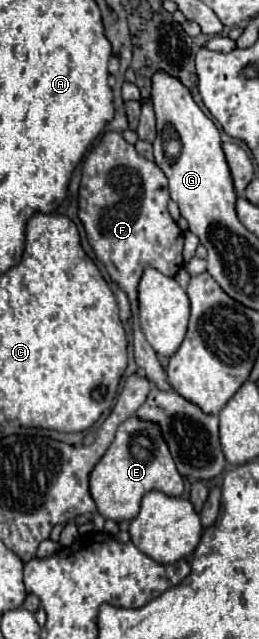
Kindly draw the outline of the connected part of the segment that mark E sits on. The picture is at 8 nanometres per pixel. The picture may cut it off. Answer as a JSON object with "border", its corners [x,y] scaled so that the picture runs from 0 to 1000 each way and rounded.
{"border":[[[514,649],[452,668],[452,681],[436,693],[421,696],[413,709],[390,715],[390,721],[351,737],[344,768],[375,787],[375,800],[405,812],[506,815],[537,803],[552,775],[591,765],[629,768],[637,775],[699,775],[714,765],[714,756],[622,681],[614,662],[560,659]]]}

